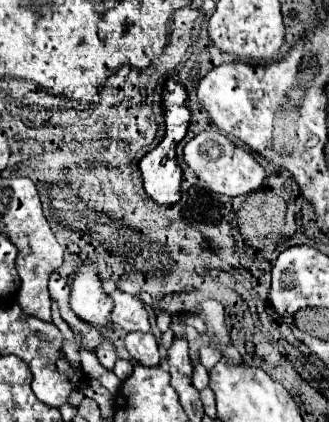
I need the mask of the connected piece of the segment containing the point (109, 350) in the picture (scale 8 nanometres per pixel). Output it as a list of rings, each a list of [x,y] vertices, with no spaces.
[[[100,338],[100,346],[96,348],[96,356],[100,360],[100,364],[106,368],[106,370],[114,370],[114,364],[118,360],[118,354],[116,354],[116,346],[112,344],[110,338]]]

